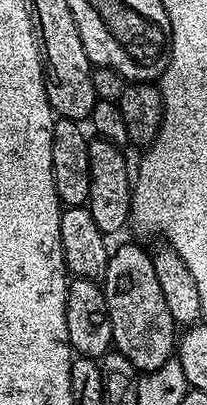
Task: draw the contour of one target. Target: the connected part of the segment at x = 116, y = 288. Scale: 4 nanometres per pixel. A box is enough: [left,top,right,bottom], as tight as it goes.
[103,245,179,373]

